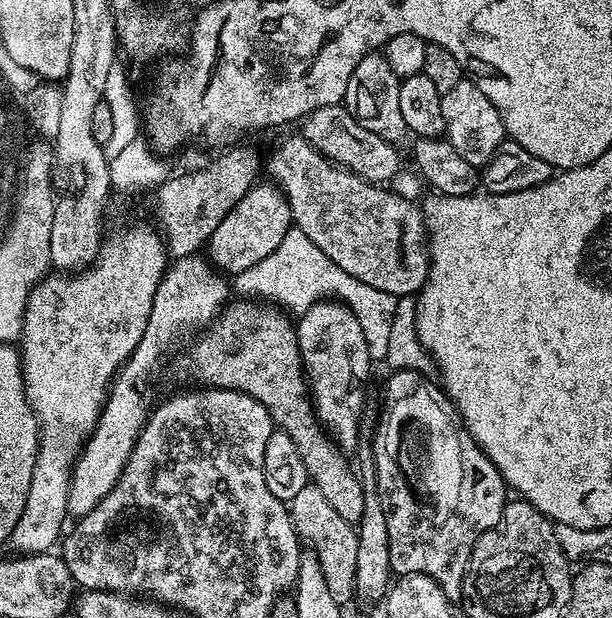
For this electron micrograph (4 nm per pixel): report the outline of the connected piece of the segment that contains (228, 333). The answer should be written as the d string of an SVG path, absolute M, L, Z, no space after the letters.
M230 301L219 311L218 318L189 347L190 375L195 379L195 384L248 393L248 397L260 401L260 405L264 405L264 409L268 409L273 417L275 428L288 433L288 437L296 441L296 449L300 449L300 457L304 457L304 465L310 474L310 483L318 487L320 493L324 493L324 498L332 505L332 509L336 509L336 513L340 513L340 517L344 517L344 521L358 524L364 517L362 480L358 478L351 460L350 463L346 460L349 458L342 448L324 430L318 412L314 409L306 370L302 368L298 333L291 316L277 306L267 305L262 301Z

